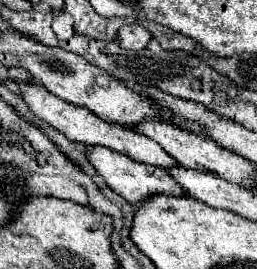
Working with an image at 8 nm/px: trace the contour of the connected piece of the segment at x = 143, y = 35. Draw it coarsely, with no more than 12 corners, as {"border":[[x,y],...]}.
{"border":[[139,24],[123,26],[117,42],[127,50],[143,50],[151,40]]}

